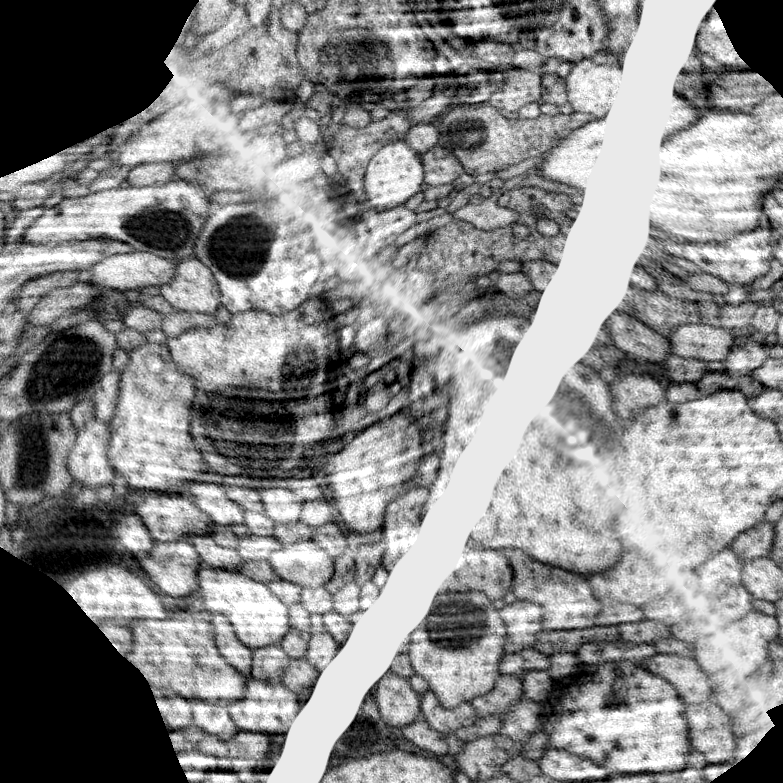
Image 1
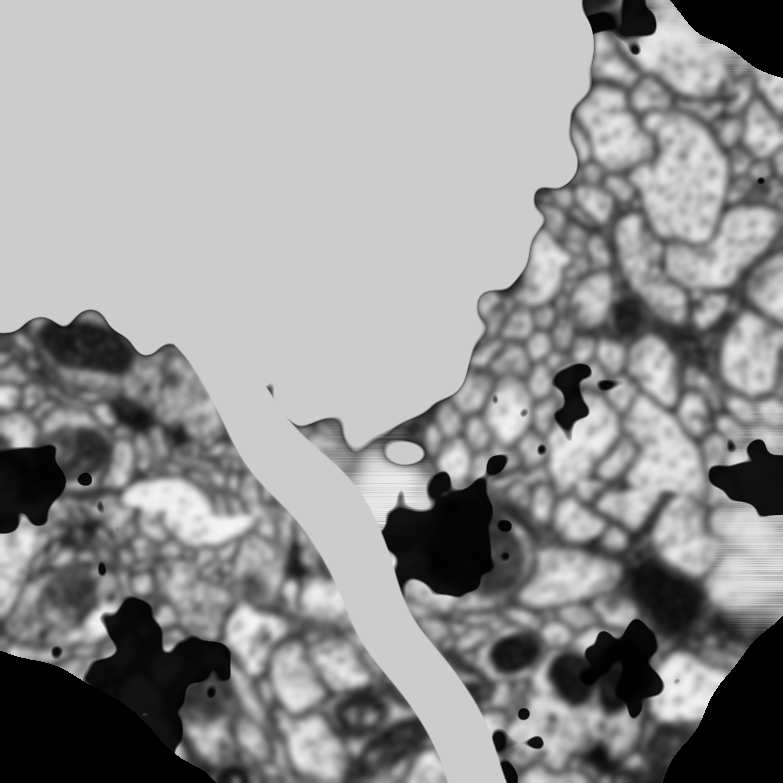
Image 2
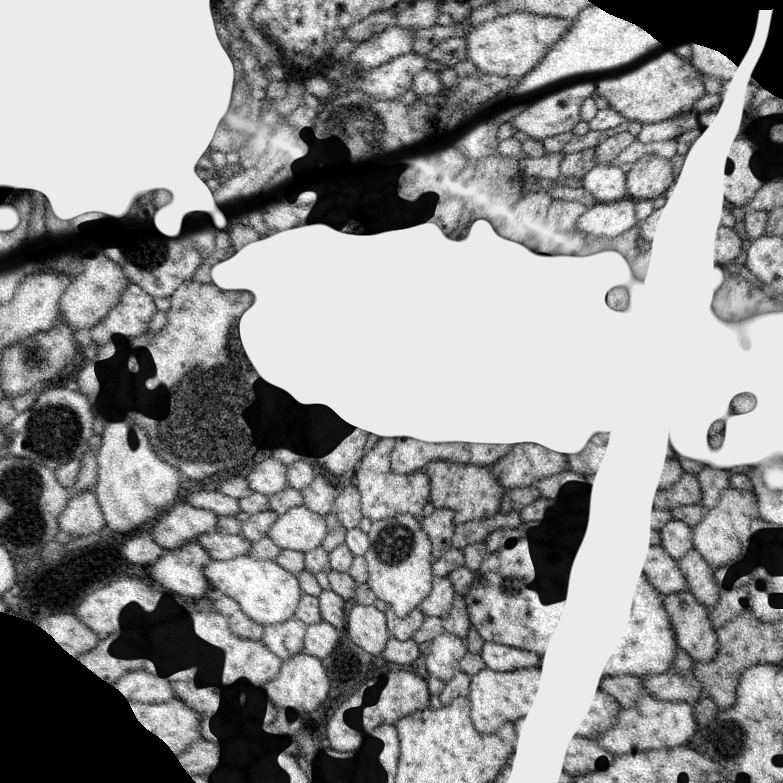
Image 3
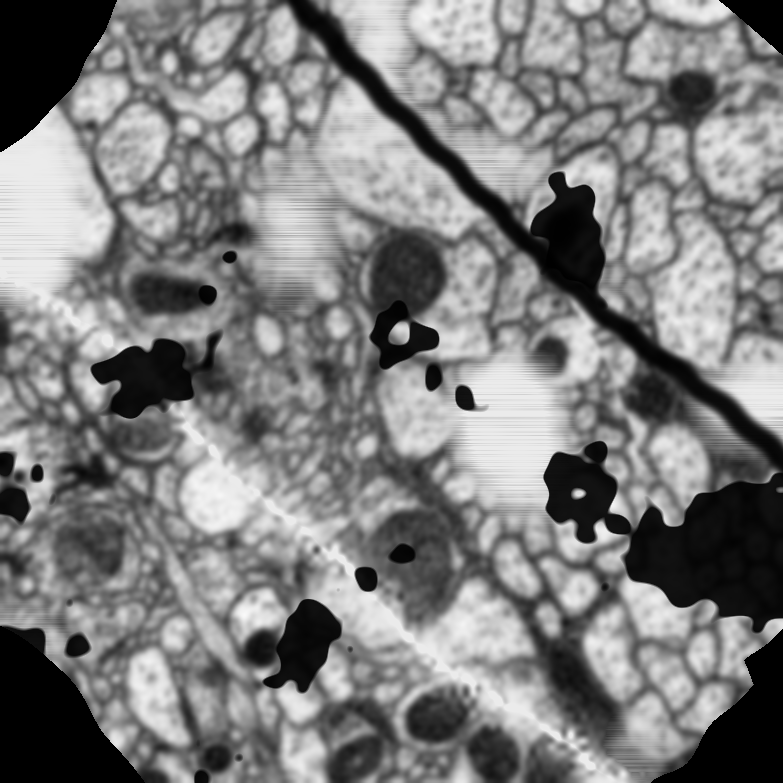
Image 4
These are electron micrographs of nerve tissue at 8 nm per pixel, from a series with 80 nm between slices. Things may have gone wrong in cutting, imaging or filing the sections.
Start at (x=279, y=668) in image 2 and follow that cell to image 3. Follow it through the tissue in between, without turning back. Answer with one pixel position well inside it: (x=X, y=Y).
(x=92, y=293)

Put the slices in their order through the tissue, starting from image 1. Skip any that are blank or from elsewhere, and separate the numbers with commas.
1, 3, 4, 2

